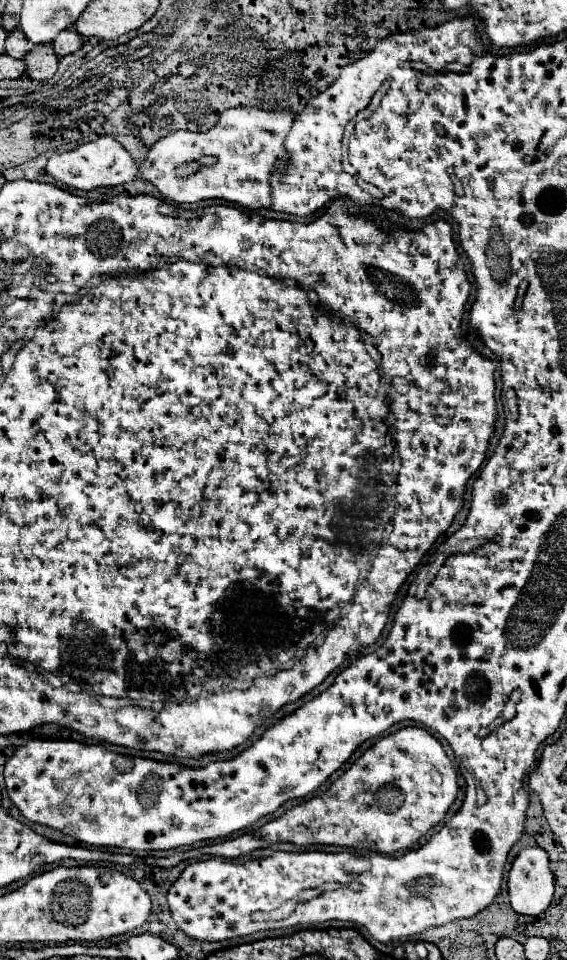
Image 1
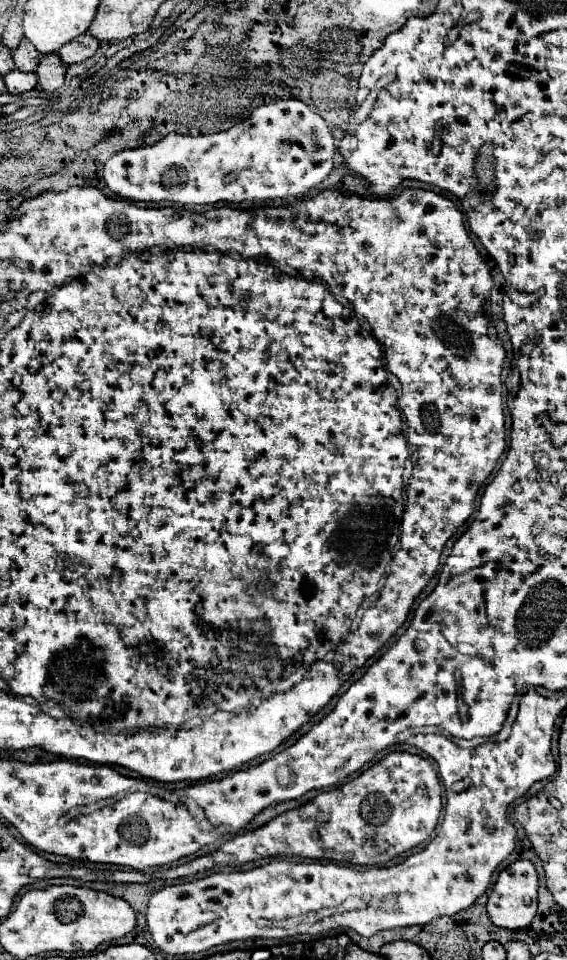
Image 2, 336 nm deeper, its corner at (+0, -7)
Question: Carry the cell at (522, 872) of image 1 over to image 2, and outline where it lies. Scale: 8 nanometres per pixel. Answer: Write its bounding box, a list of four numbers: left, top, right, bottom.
[488,861,538,929]

